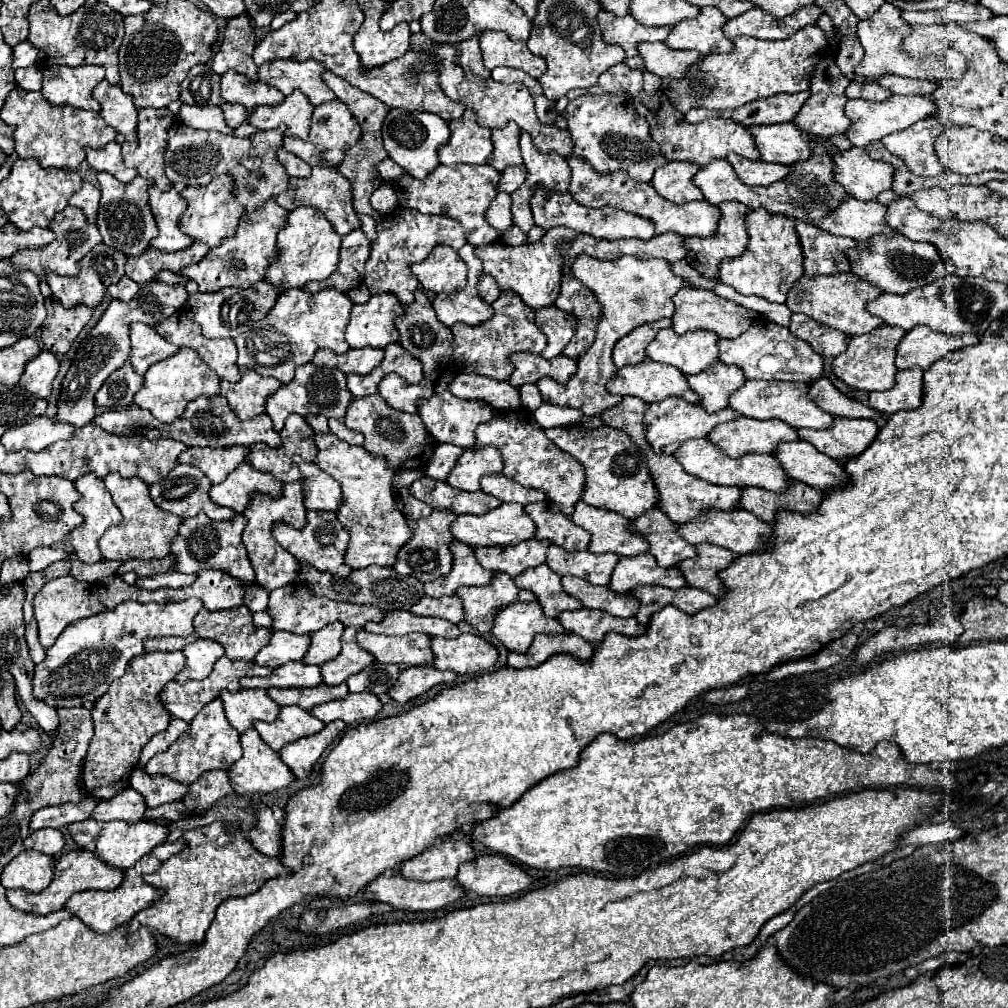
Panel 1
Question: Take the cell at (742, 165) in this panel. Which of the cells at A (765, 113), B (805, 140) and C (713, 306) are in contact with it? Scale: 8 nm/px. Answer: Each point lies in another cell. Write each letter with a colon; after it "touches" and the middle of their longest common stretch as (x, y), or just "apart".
A: apart
B: touches (775, 162)
C: apart

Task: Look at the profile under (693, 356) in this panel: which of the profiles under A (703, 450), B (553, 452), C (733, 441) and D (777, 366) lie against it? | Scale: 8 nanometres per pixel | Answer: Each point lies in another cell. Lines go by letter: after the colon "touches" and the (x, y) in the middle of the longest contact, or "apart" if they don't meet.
A: apart
B: apart
C: apart
D: touches (718, 350)

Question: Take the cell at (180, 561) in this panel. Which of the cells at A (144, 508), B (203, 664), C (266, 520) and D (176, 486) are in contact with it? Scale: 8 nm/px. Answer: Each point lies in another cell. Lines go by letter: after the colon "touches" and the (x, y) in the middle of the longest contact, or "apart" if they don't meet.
A: touches (174, 536)
B: apart
C: touches (245, 547)
D: touches (209, 517)

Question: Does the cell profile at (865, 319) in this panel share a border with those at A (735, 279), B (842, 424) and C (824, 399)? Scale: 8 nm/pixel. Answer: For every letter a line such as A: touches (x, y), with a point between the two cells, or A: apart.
A: touches (791, 287)
B: apart
C: apart

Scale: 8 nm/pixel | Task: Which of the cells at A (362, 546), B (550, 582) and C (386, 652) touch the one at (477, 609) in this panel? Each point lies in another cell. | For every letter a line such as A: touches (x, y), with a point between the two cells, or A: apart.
A: apart
B: touches (524, 589)
C: apart

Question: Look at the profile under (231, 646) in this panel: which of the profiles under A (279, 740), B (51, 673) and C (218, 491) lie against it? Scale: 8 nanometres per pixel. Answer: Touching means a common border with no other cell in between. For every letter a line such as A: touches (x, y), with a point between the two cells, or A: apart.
A: apart
B: touches (193, 619)
C: apart

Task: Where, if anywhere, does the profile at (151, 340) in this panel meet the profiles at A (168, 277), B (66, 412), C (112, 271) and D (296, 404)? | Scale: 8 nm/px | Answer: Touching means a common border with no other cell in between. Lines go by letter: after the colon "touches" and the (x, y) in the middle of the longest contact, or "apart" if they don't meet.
A: apart
B: touches (130, 334)
C: apart
D: apart

